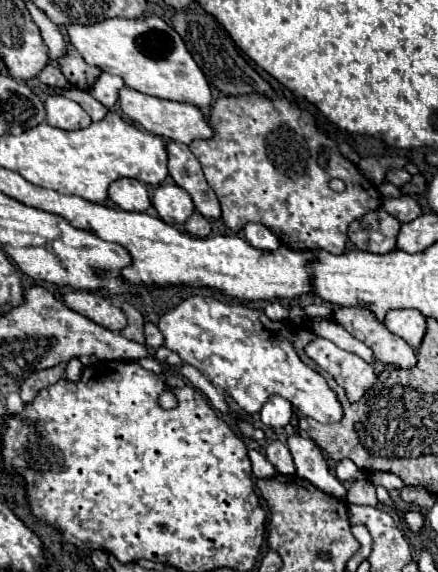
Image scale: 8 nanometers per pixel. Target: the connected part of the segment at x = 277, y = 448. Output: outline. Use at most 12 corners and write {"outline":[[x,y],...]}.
{"outline":[[281,441],[265,449],[267,461],[281,475],[295,473],[293,457]]}

